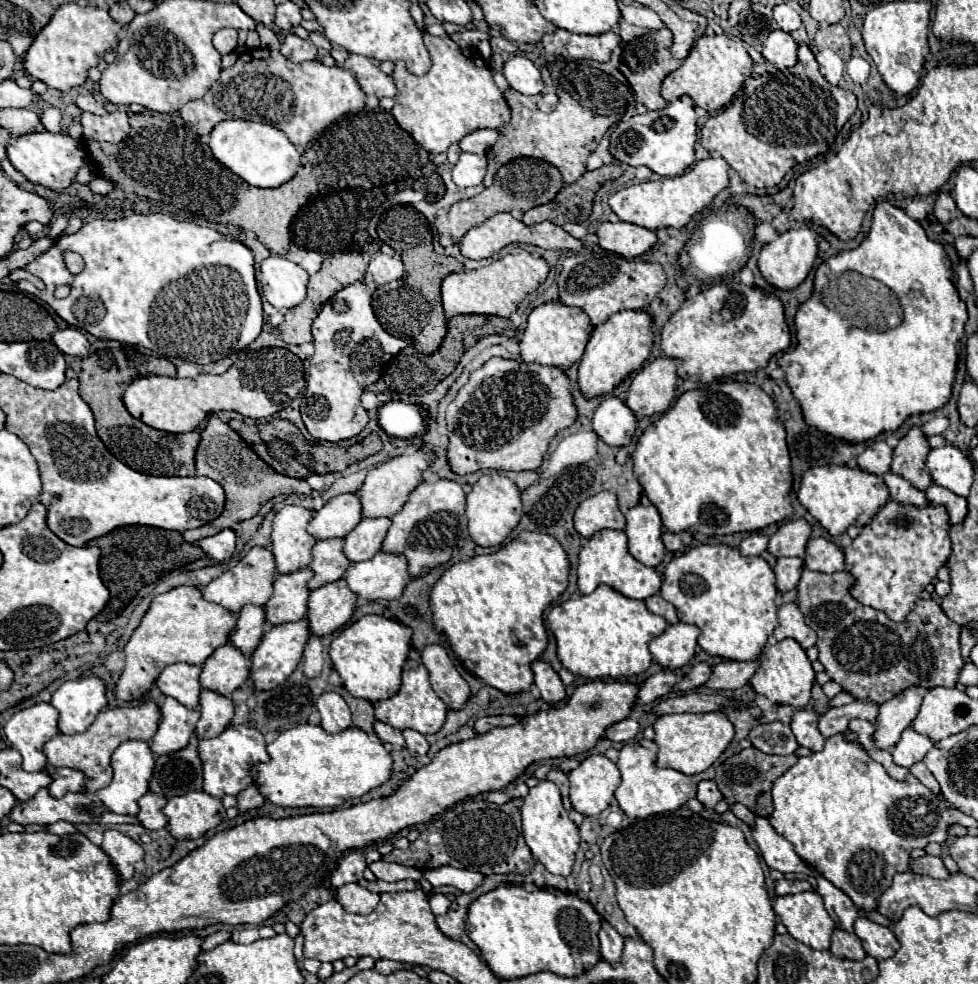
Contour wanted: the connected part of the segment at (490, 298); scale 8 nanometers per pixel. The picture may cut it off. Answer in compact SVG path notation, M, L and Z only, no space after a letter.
M517 249L517 253L509 253L501 259L495 259L491 265L481 267L477 271L461 271L451 273L443 279L441 295L443 295L443 309L445 317L479 313L479 315L499 315L509 317L517 305L529 295L535 293L537 287L547 279L549 265L545 259L535 259L529 251Z

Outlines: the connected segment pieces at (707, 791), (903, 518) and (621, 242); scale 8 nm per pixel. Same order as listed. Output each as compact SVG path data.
M701 781L697 787L697 799L701 801L703 807L713 809L717 805L717 801L721 801L721 793L719 793L715 781Z
M895 501L885 503L885 507L873 517L873 521L863 527L863 531L851 541L849 547L843 549L845 567L855 577L855 585L851 587L853 599L861 605L873 607L883 611L891 621L905 621L905 617L913 611L919 593L937 577L937 569L945 565L947 557L951 555L951 541L947 537L947 513L943 507L929 507L915 509L911 505L895 505Z
M625 221L599 223L597 237L599 237L599 245L605 251L613 251L613 253L627 257L627 259L643 255L657 241L655 231L649 231L645 227L625 223Z

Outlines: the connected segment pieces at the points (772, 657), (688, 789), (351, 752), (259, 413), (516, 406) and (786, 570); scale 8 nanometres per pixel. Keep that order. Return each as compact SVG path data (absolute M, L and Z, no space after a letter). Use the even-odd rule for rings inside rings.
M791 639L777 641L775 645L769 645L759 661L759 669L751 677L749 685L755 693L765 695L771 703L777 705L791 705L791 707L805 707L811 699L811 687L813 687L815 671L811 667L811 661L807 659L805 651L795 645Z
M647 739L625 745L619 751L617 767L621 771L623 781L615 791L615 799L619 801L619 807L623 809L623 813L631 819L643 819L649 815L675 811L681 805L685 805L691 797L695 797L691 779L685 773L679 773L675 769L657 769L655 757L657 757L657 745Z
M303 723L303 725L297 725L293 729L287 729L287 731L279 733L279 737L273 743L267 745L267 753L269 753L271 761L249 765L249 769L255 771L253 785L257 787L257 791L269 803L273 803L277 807L317 807L317 809L339 807L347 799L361 797L369 789L383 785L389 779L391 765L393 765L393 759L385 751L383 743L375 735L371 737L357 727L345 729L337 735L331 735L331 733L323 731L319 725Z
M243 349L239 351L237 361L223 375L197 375L195 379L145 375L127 387L123 401L127 411L149 427L167 433L187 433L217 411L237 411L251 419L275 415L277 411L289 407L303 389L303 373L301 359L287 349Z
M495 357L471 373L467 385L447 407L449 467L457 475L483 469L535 471L553 435L571 427L575 419L577 411L565 371Z
M779 557L775 567L775 587L779 593L791 591L797 587L801 571L803 571L803 559L799 557Z

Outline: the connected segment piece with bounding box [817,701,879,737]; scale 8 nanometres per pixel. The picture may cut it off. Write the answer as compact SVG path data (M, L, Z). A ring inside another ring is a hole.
M853 701L843 707L835 707L819 715L819 731L823 737L833 737L837 733L843 733L847 729L847 723L851 719L867 719L875 723L875 713L879 713L879 705L863 705L863 701Z

